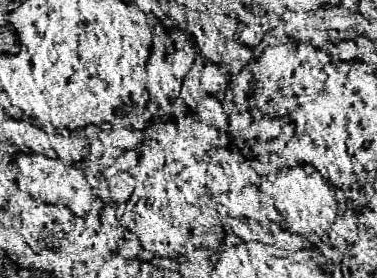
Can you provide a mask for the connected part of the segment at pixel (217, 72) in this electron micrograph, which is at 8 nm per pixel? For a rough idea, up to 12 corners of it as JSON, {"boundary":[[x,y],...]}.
{"boundary":[[215,63],[201,69],[201,91],[215,93],[225,75]]}

